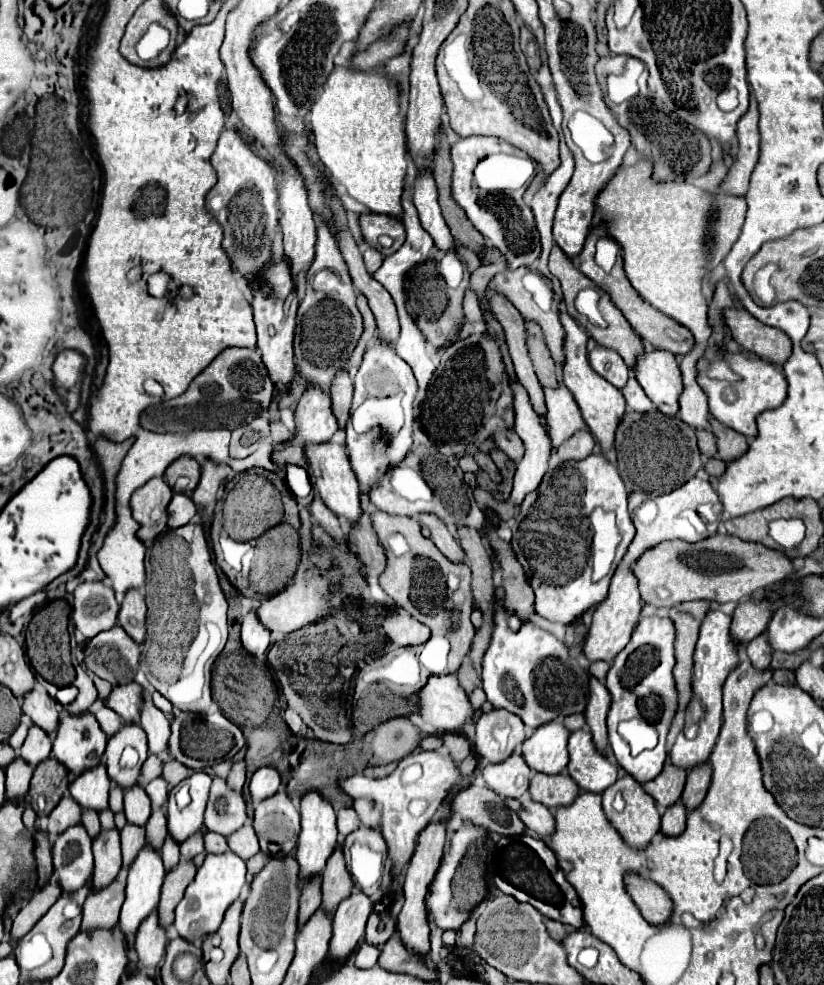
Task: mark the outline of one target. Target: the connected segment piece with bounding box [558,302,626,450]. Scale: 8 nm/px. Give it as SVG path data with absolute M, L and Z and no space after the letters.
M560 302L560 322L564 326L564 332L566 332L566 342L564 342L564 364L560 368L562 372L562 382L566 384L566 388L572 392L580 412L582 412L582 418L584 422L588 424L590 432L596 436L596 440L600 442L602 450L610 450L612 444L614 444L614 434L616 434L616 428L618 428L618 422L620 418L624 416L626 412L626 402L624 402L624 396L618 388L614 388L610 382L606 382L600 374L596 374L590 364L588 364L588 352L586 352L586 342L588 342L588 334L568 316L566 312L566 306Z

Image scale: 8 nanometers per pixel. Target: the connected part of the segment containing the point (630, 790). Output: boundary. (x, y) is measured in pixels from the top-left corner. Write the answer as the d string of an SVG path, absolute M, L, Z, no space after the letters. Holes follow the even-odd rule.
M624 776L616 784L606 788L606 792L602 794L602 806L610 824L634 848L648 846L648 842L660 830L660 814L656 810L654 798L646 794L642 784L638 784L632 776ZM616 792L620 792L626 802L622 812L616 812L612 808Z

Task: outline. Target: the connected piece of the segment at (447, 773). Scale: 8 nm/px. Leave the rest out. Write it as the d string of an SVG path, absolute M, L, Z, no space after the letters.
M436 750L430 752L418 752L410 754L404 760L400 760L398 768L382 778L366 778L364 774L354 774L348 778L340 780L342 792L346 792L350 798L352 796L372 796L376 804L382 806L384 812L384 822L382 822L382 834L388 842L388 856L392 860L392 876L398 878L404 874L412 850L416 846L416 838L420 830L434 818L436 810L442 806L450 790L460 782L462 774L458 770L458 764L450 756L440 756Z

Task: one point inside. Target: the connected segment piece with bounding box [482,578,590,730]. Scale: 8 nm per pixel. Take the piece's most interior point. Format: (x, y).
(530, 673)

